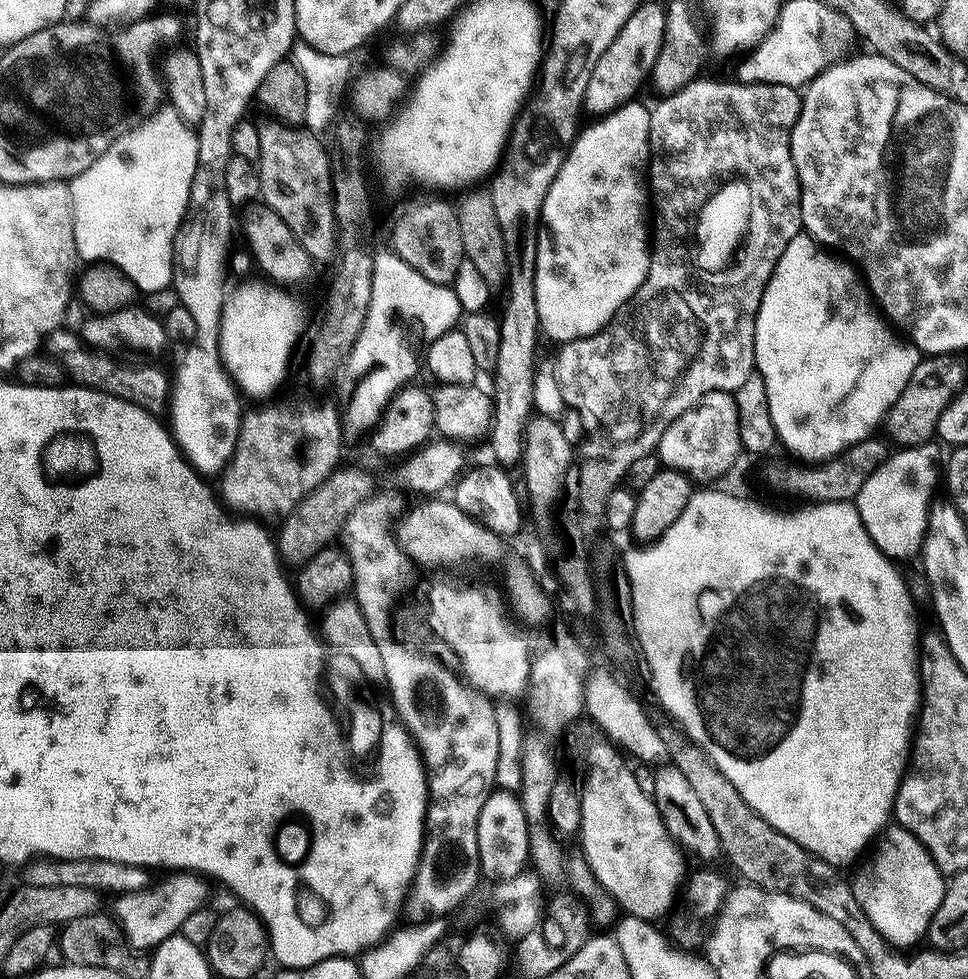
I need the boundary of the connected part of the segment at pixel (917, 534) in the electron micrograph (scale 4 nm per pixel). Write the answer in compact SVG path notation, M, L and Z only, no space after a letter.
M928 441L914 448L899 449L894 455L891 453L862 484L855 498L856 509L859 511L863 525L866 526L867 533L888 559L900 562L902 558L908 558L915 553L917 555L923 547L924 532L928 524L928 510L932 502L930 496L936 484L935 464L940 454L939 447L941 448L939 443Z

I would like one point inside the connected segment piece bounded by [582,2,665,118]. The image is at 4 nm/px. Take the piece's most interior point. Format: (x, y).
(617, 75)

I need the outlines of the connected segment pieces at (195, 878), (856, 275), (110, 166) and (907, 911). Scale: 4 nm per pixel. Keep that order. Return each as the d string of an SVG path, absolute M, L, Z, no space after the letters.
M180 870L165 876L168 877L161 884L153 883L143 892L125 891L120 894L124 896L116 900L115 919L124 929L127 943L137 950L155 949L164 939L177 935L182 922L186 922L186 918L190 918L194 910L205 907L207 900L204 899L208 896L209 881L203 875L195 871Z
M807 234L796 236L788 243L786 250L782 250L772 271L772 277L768 279L768 285L762 294L762 302L756 315L755 371L759 372L760 377L766 382L766 398L770 402L770 418L774 418L779 443L785 444L790 451L794 452L792 454L795 457L811 458L813 461L823 462L833 456L839 456L851 444L869 439L875 433L872 431L878 428L884 417L887 416L890 406L902 394L906 382L910 382L910 374L914 374L921 359L920 349L911 340L901 335L882 315L879 307L873 301L868 285L863 281L861 273L847 259L825 250Z
M175 110L168 112L153 111L141 124L136 124L132 129L121 131L113 139L102 155L95 160L82 174L72 177L70 181L70 191L72 193L72 217L74 218L74 242L76 243L76 255L81 261L85 262L109 262L118 266L129 276L133 283L138 286L139 291L160 292L163 288L167 289L172 282L172 247L176 231L184 221L184 213L188 211L188 199L190 198L190 186L194 182L194 170L198 166L198 142L196 132L187 124Z
M895 822L889 823L876 837L870 851L859 864L860 869L856 877L851 877L850 883L854 898L858 898L858 906L862 906L870 926L892 948L915 949L915 944L927 937L928 924L944 897L945 873L940 871L926 846L922 846L922 842L918 842L910 830L901 828Z

